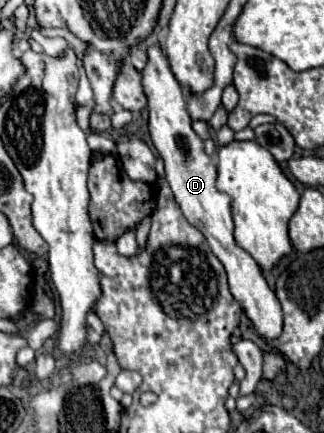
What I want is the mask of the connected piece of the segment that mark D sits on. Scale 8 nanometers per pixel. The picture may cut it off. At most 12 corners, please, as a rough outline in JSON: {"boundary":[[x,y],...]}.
{"boundary":[[160,47],[142,85],[154,147],[184,217],[224,265],[262,341],[280,301],[234,243],[230,197],[190,127]]}

